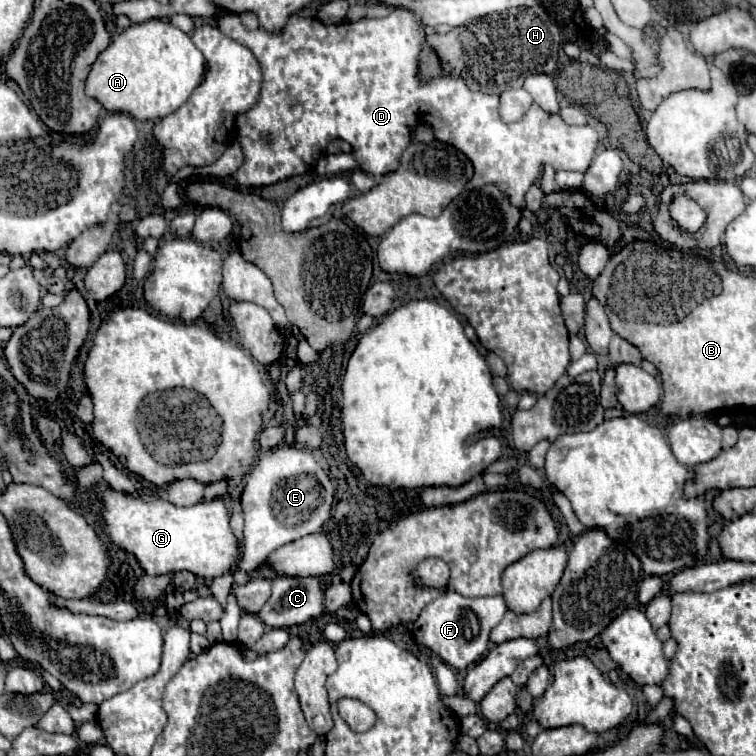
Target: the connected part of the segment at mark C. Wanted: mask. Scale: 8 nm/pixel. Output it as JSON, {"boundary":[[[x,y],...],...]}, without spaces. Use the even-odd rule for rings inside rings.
{"boundary":[[[278,575],[272,581],[272,597],[258,611],[268,627],[292,627],[324,611],[324,591],[316,577]]]}

